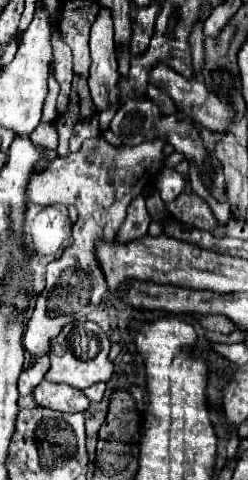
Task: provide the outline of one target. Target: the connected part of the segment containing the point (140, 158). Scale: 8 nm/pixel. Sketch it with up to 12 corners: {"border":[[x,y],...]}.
{"border":[[103,135],[29,181],[75,205],[73,247],[47,265],[23,345],[41,357],[107,291],[95,241],[115,241],[163,167],[165,137]]}

